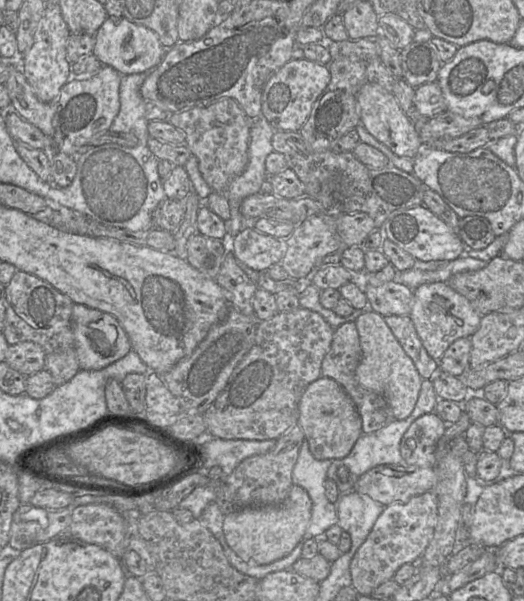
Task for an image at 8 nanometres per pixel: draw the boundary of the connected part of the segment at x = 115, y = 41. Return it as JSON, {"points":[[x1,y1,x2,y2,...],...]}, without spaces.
{"points":[[108,16,95,34,93,54,103,65,109,65,125,75,153,70,161,63,166,51,153,30,135,24,124,16,121,18]]}

